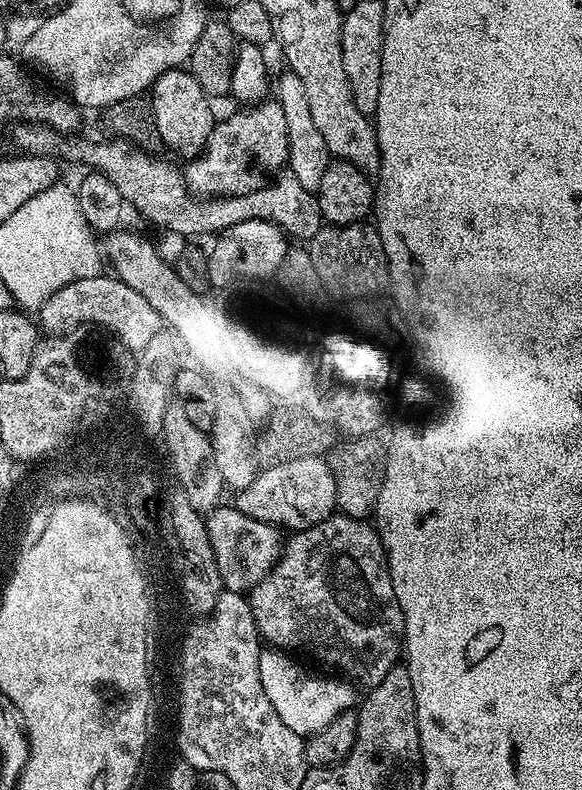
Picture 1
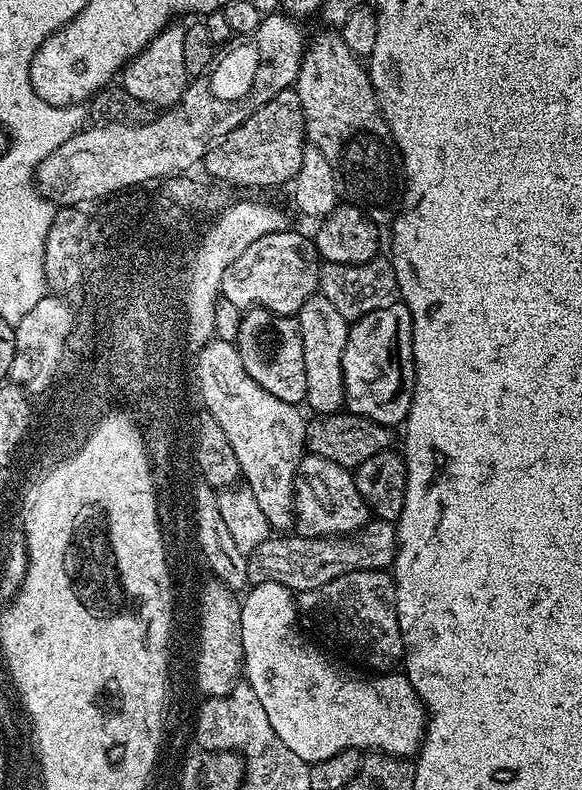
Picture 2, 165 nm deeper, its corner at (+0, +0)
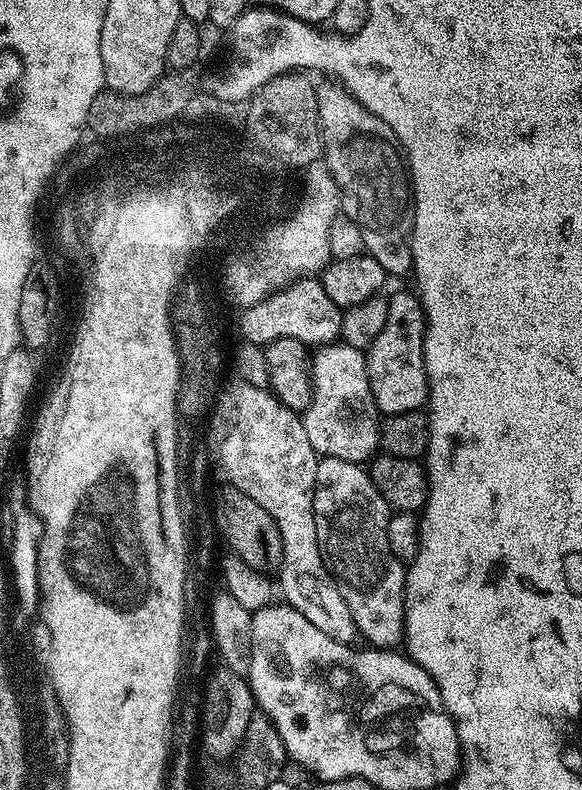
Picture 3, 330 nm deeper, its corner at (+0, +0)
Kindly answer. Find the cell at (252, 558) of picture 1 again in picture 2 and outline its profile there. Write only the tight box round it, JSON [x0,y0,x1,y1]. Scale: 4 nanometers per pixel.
[248,519,396,594]

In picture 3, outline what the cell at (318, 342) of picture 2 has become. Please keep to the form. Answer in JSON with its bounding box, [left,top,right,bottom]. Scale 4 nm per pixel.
[302,342,381,465]

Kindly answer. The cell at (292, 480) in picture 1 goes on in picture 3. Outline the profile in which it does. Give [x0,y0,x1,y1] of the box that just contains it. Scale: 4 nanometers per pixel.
[312,456,405,650]

